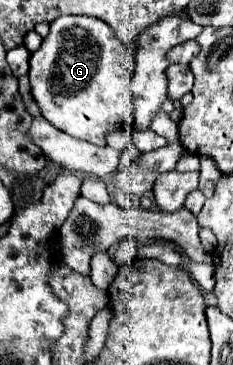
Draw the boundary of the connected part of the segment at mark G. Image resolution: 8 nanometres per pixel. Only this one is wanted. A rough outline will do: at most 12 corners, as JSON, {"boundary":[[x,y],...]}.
{"boundary":[[60,16],[30,58],[40,114],[94,146],[130,128],[134,60]]}

